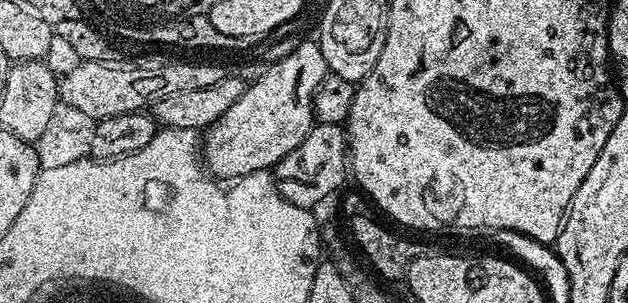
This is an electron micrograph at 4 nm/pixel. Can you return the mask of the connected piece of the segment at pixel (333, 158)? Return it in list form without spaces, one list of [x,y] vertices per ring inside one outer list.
[[[324,122],[312,125],[305,140],[273,167],[273,177],[281,196],[295,206],[312,208],[329,192],[338,191],[342,182],[349,178],[349,151],[344,127]]]

